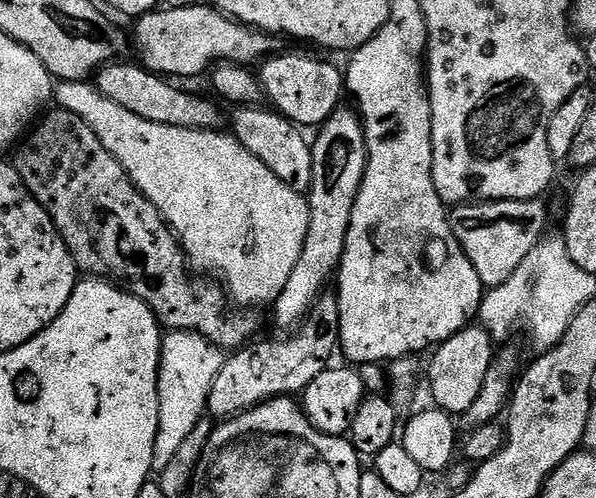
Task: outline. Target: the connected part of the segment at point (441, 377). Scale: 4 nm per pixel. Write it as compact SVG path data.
M466 326L450 340L436 345L434 352L437 353L429 364L429 392L433 395L432 403L443 412L464 414L483 390L487 370L495 359L495 341L484 328Z

